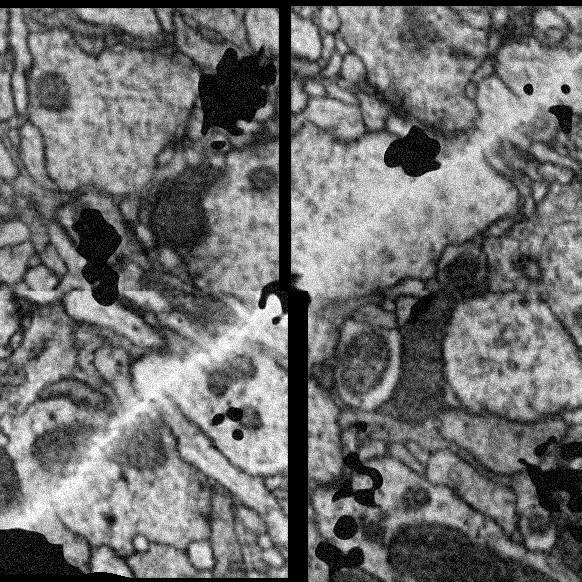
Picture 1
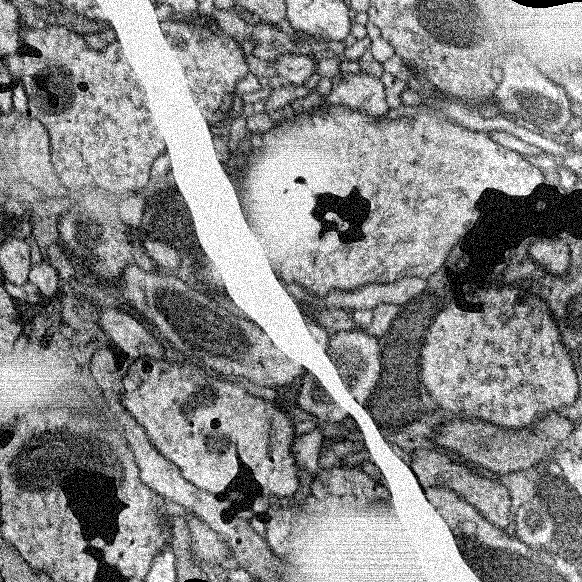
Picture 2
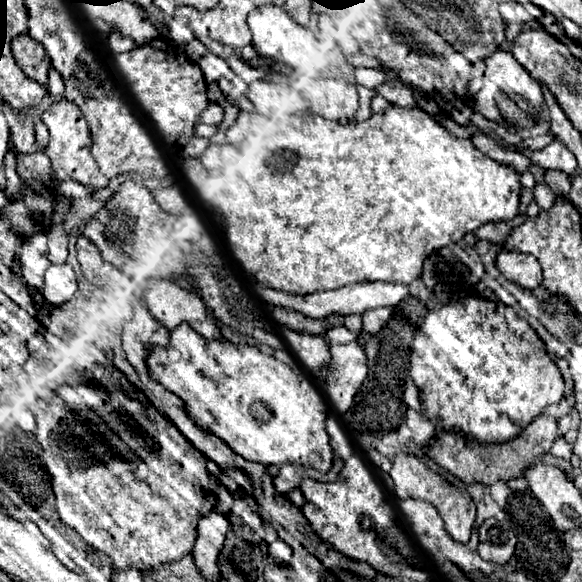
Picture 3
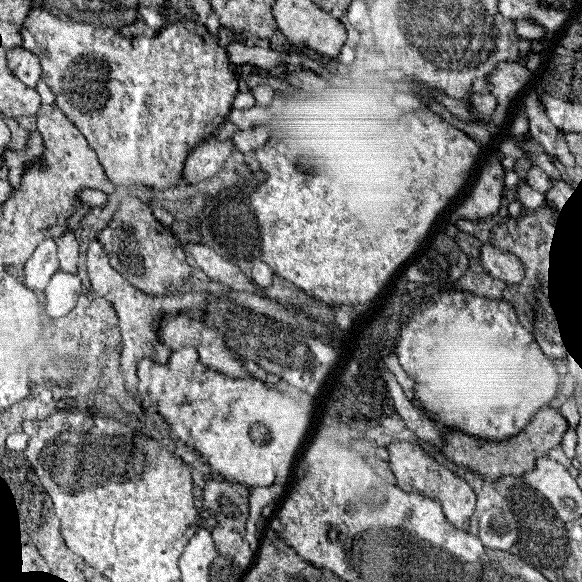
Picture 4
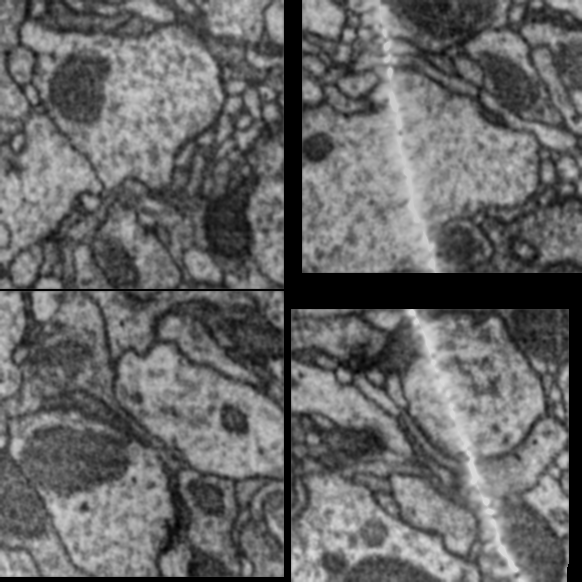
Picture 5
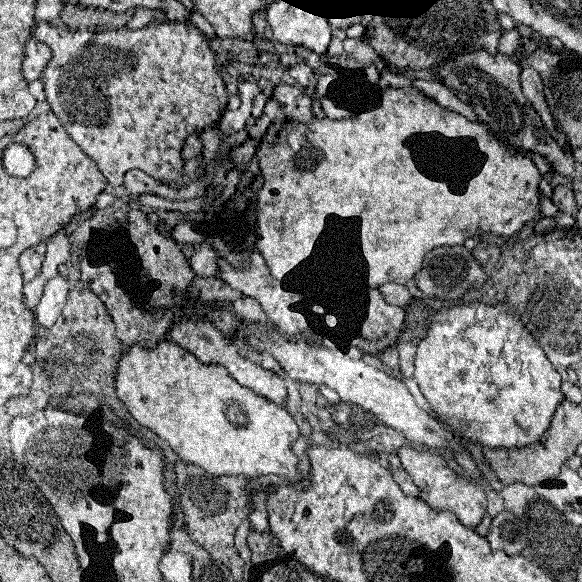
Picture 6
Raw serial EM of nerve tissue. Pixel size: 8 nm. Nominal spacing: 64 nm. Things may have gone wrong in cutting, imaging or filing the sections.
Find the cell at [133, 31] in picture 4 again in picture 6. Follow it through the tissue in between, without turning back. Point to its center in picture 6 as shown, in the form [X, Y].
[144, 17]

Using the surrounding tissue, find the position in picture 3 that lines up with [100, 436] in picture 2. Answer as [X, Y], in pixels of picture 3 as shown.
[140, 411]

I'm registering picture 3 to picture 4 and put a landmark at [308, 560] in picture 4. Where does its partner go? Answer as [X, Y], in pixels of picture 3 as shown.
[338, 551]

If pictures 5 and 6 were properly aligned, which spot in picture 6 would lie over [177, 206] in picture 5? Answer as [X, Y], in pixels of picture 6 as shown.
[182, 201]

